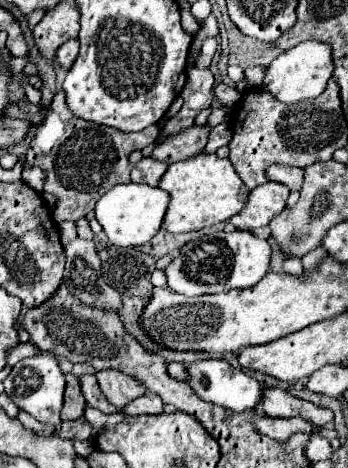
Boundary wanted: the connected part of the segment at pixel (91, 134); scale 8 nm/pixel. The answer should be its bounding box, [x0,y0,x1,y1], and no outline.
[25,89,159,221]

